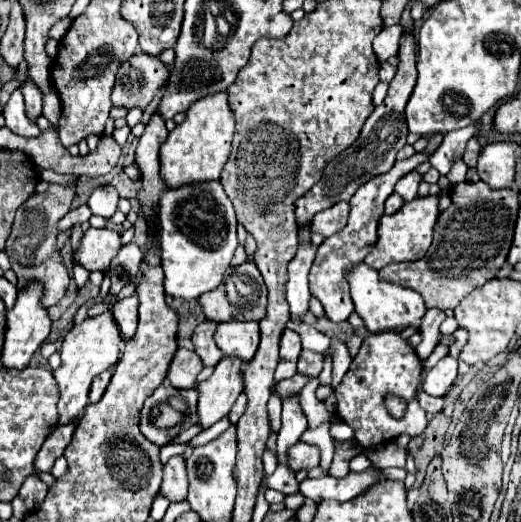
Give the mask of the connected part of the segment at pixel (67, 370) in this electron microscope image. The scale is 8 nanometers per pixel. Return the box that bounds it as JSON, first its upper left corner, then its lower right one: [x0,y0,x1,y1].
[48,311,122,433]

